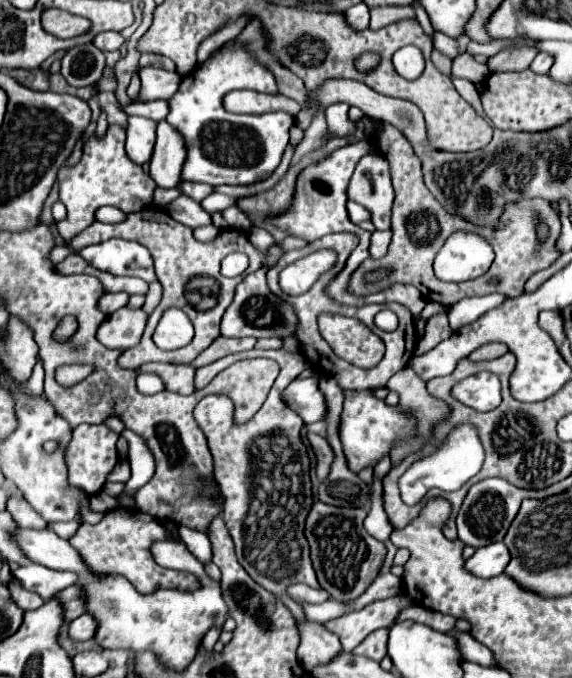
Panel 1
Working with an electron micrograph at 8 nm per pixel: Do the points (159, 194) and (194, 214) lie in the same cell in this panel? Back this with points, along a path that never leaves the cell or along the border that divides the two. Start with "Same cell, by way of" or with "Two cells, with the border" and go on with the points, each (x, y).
Two cells, with the border (165, 209), (165, 207), (168, 204), (170, 204), (170, 202), (172, 202), (172, 200), (176, 200), (176, 198), (179, 198), (182, 195)

